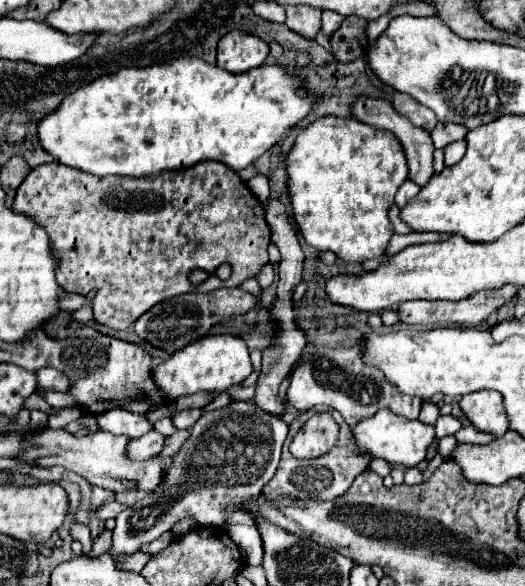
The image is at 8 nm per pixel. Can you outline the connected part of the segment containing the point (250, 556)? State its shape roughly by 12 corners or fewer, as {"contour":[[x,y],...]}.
{"contour":[[229,523],[227,531],[247,565],[261,565],[255,525]]}

